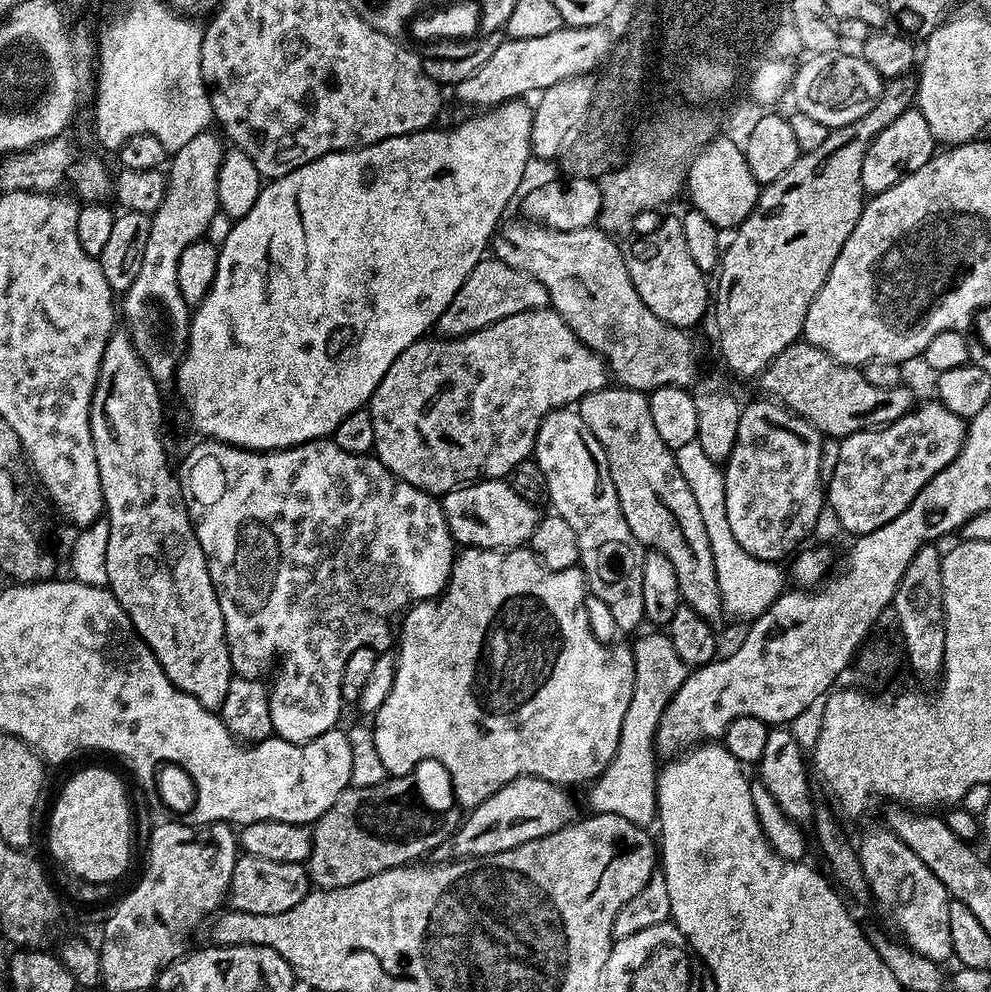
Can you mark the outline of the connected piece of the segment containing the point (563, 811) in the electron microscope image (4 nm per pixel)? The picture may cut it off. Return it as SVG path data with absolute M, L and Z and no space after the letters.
M519 776L506 782L502 790L490 794L490 798L483 800L461 819L450 837L450 843L445 842L436 849L435 859L447 862L453 857L475 858L502 854L506 850L514 850L514 846L522 846L526 842L534 842L534 838L562 830L578 816L576 804L568 792L571 791L567 787L552 784L537 776Z

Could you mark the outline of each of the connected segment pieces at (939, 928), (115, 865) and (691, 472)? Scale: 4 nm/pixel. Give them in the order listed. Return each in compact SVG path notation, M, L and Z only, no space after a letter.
M887 830L870 833L861 844L858 844L858 851L861 866L864 867L868 877L871 899L876 899L896 919L901 932L899 935L903 937L908 947L918 954L926 954L937 962L951 961L953 952L950 940L950 895L946 886L942 886L942 882L934 878L926 862L922 862L922 858L918 858L918 854L914 854L914 850L906 846L906 842L902 842L893 832Z
M84 768L64 784L48 820L48 848L67 871L95 884L111 885L132 860L132 808L124 784L108 768Z
M695 439L675 449L675 453L678 466L694 494L694 502L698 502L698 510L702 510L702 523L706 526L706 538L710 538L710 550L714 554L714 570L718 574L718 590L724 603L724 612L747 618L760 616L785 591L785 569L783 572L781 565L771 560L754 558L746 554L742 546L738 546L730 530L730 518L726 518L726 494L721 465L706 458L702 446Z

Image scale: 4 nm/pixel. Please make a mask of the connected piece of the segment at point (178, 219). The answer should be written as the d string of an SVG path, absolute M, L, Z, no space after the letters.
M209 130L198 134L198 138L190 138L190 142L186 142L186 146L182 146L177 152L171 153L170 163L166 168L168 178L168 189L166 190L166 198L162 198L162 206L158 206L158 210L152 213L150 217L150 238L146 238L146 251L142 253L142 267L138 270L138 278L134 278L134 286L130 286L130 290L126 290L122 294L122 320L126 325L126 331L132 337L132 345L136 347L137 354L142 358L142 362L146 366L146 370L158 382L171 381L175 377L176 369L180 367L180 361L183 360L185 351L188 347L188 321L190 319L190 306L182 298L182 290L178 290L178 258L182 258L182 250L186 250L186 246L190 246L190 242L201 239L205 235L207 227L210 226L210 220L214 218L220 207L218 202L218 170L220 163L226 151L226 144L219 135L214 134L215 131Z

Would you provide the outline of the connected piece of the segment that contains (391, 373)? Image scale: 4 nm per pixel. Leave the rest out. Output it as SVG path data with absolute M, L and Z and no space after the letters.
M550 306L538 310L526 310L522 314L510 314L510 318L502 318L482 330L465 336L428 339L415 340L413 344L406 346L406 350L402 350L402 354L398 354L398 358L394 358L394 362L390 362L390 370L386 370L382 382L378 382L372 399L366 405L370 418L374 422L376 459L383 462L399 480L410 482L410 486L420 488L423 492L443 494L469 482L482 479L499 480L507 477L514 466L533 455L538 426L542 426L542 418L546 418L546 414L556 411L557 408L575 405L586 394L594 394L598 390L609 387L610 384L610 373L604 359L597 352L591 352L580 341L578 334L574 334L574 330L570 330L570 326L566 326L564 319Z

